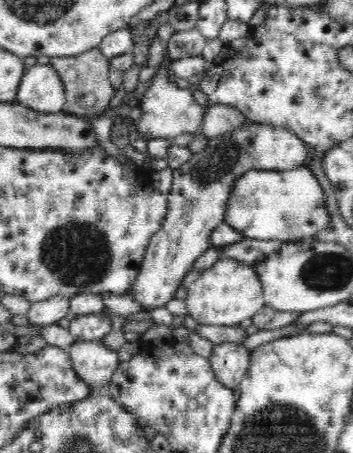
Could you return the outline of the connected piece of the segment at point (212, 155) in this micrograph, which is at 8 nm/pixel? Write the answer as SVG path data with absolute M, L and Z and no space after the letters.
M251 122L219 139L209 139L204 151L192 154L186 163L174 169L171 190L166 194L169 214L165 225L161 233L150 239L140 272L131 285L141 309L149 312L163 307L175 295L185 274L194 269L198 257L213 247L209 233L223 222L228 193L241 175L249 170L297 169L308 165L310 157L307 146L291 132Z

